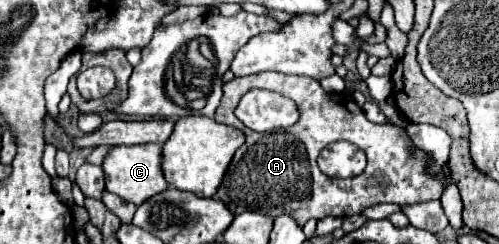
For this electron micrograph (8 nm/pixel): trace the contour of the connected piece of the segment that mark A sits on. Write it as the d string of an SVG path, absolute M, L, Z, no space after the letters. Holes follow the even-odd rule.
M262 72L250 78L234 78L226 82L222 90L224 96L214 114L214 120L236 126L246 136L246 142L236 150L224 174L224 180L214 194L214 198L222 200L234 216L246 210L266 214L272 220L288 214L296 220L298 226L304 226L310 218L346 218L352 214L360 214L364 208L374 204L395 203L403 206L438 200L442 196L442 180L428 172L428 164L432 162L432 158L424 150L416 148L402 128L368 122L362 108L346 92L328 94L314 78L286 76L278 72ZM250 88L278 90L282 96L294 100L300 112L298 122L272 134L258 134L242 126L242 122L234 114L234 108ZM336 140L346 140L364 151L367 159L364 174L348 180L338 180L320 172L318 154Z

